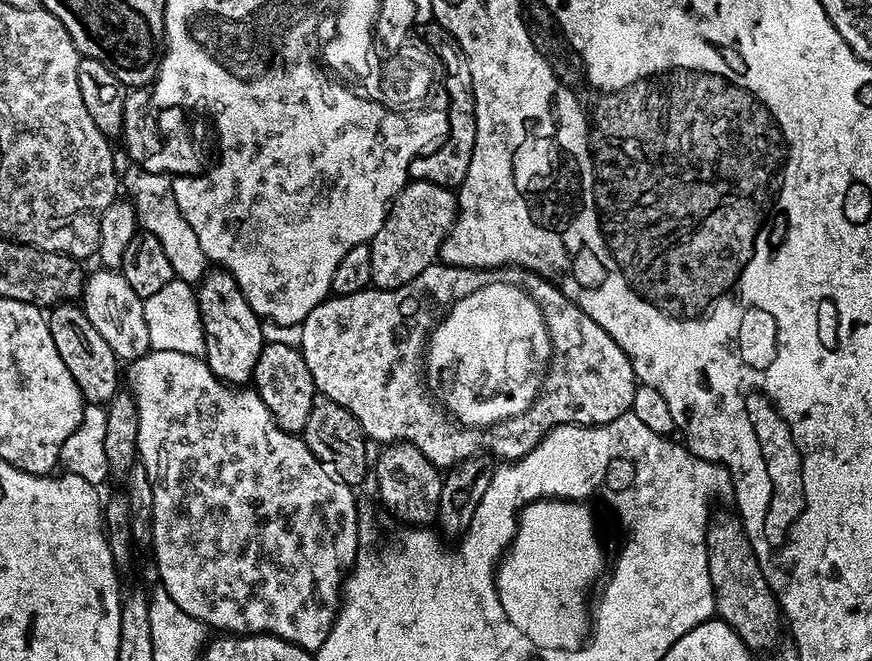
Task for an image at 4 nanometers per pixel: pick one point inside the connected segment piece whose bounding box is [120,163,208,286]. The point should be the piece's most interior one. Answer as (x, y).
(156, 211)

